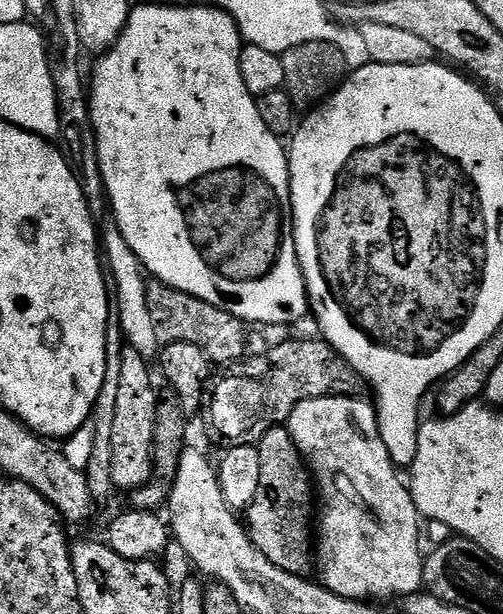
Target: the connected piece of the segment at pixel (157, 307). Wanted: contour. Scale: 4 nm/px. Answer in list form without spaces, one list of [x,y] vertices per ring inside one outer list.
[[[159,281],[148,283],[146,301],[150,309],[150,321],[154,321],[157,344],[185,343],[186,345],[198,345],[198,349],[202,349],[202,353],[206,353],[208,362],[212,365],[216,365],[216,363],[232,363],[235,359],[243,357],[244,346],[247,345],[248,339],[244,336],[245,324],[241,323],[238,317],[234,317],[214,305],[206,305],[206,301],[202,301],[198,297],[190,297],[190,293],[182,293],[178,289],[167,287],[165,283]]]

